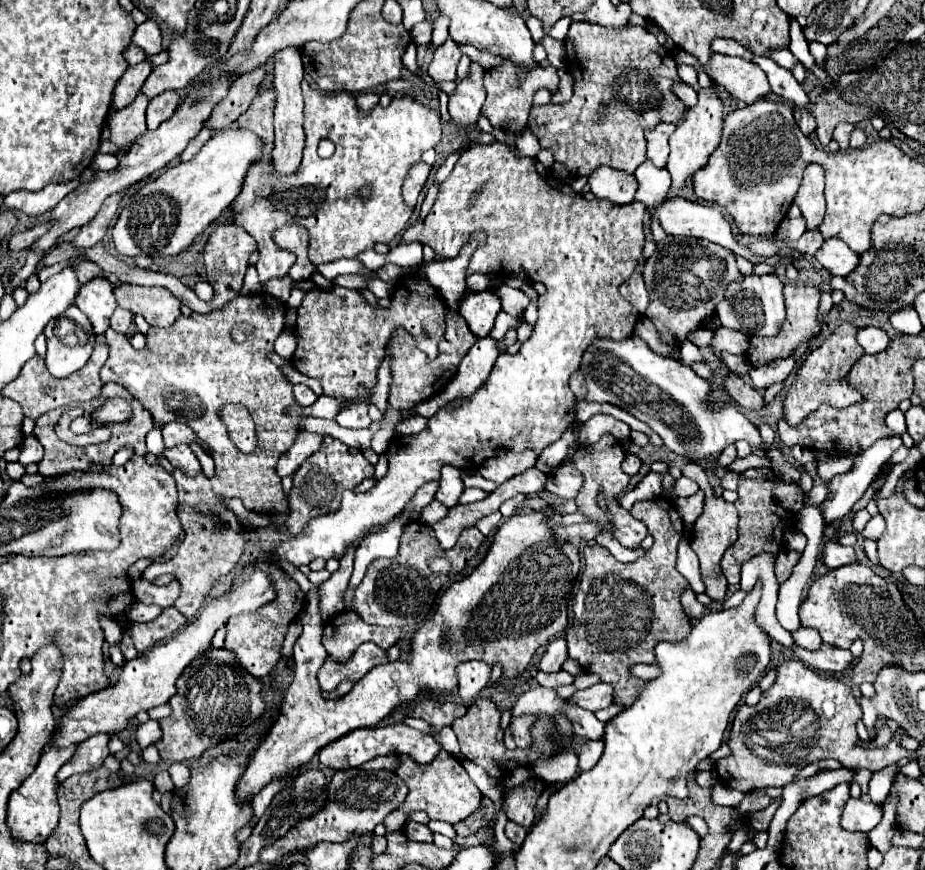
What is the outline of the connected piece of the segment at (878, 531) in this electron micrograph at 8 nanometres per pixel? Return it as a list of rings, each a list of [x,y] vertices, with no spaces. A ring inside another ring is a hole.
[[[875,514],[875,516],[871,516],[871,520],[867,522],[867,526],[865,526],[865,530],[863,530],[863,536],[877,540],[877,538],[883,534],[883,530],[885,530],[885,518],[883,518],[881,514]]]

